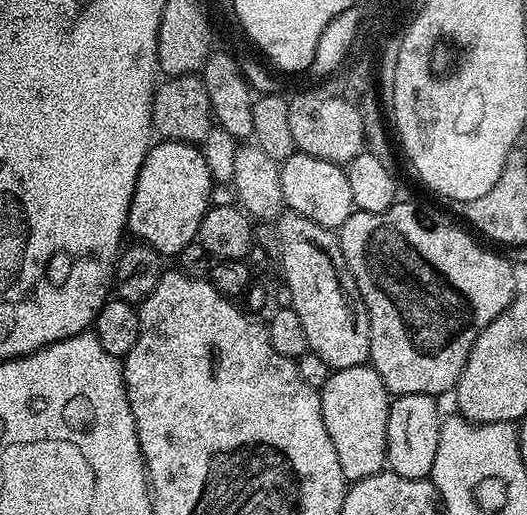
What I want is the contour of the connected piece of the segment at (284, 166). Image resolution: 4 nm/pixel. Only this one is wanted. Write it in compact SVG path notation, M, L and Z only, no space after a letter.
M295 151L293 156L281 161L280 167L282 199L289 211L304 214L304 218L312 218L312 222L335 230L341 228L343 222L356 211L348 178L339 165Z

